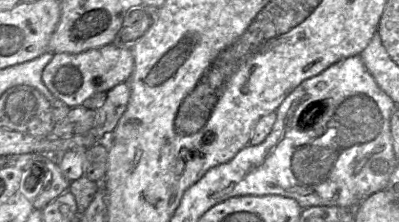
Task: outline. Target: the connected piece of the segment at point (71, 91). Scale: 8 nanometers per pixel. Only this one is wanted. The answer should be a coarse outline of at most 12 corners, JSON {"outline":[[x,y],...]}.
{"outline":[[131,48],[53,53],[42,80],[74,108],[127,82]]}

